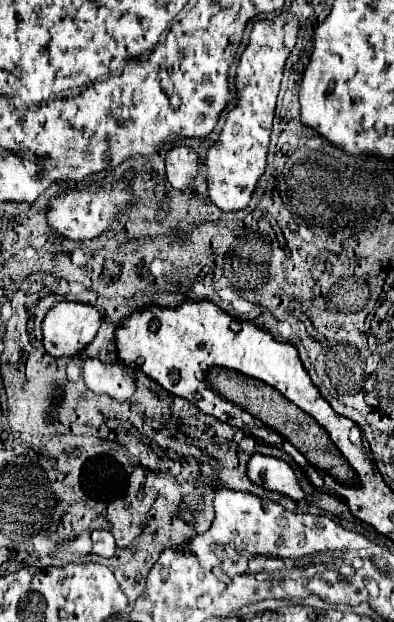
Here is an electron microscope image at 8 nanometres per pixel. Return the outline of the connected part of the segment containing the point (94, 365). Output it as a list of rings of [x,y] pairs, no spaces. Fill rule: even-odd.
[[[89,358],[83,362],[83,378],[85,384],[97,392],[97,394],[107,394],[119,402],[129,400],[131,392],[121,392],[119,382],[123,378],[123,372],[119,366],[113,364],[103,364],[99,358]]]

